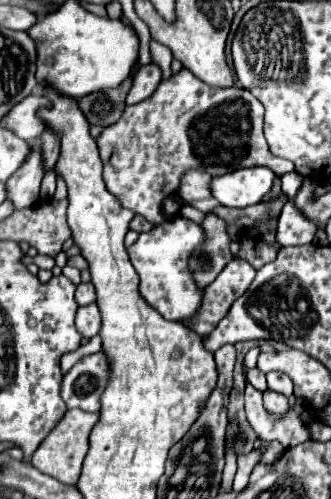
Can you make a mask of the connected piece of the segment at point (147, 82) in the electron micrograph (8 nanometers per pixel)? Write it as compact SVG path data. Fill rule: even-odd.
M156 64L140 66L134 74L134 82L132 82L132 88L126 97L126 105L134 105L136 102L150 98L152 92L158 88L160 80L162 80L162 72Z

